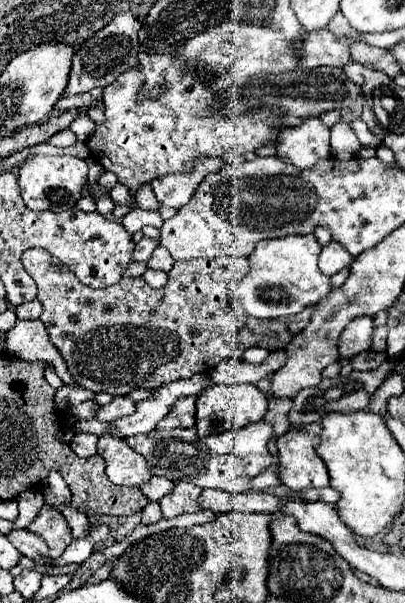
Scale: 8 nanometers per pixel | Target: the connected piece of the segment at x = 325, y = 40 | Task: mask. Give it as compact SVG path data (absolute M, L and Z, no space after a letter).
M328 29L312 31L302 49L302 65L306 69L324 65L342 67L350 61L348 45L350 45L348 37L338 37Z

